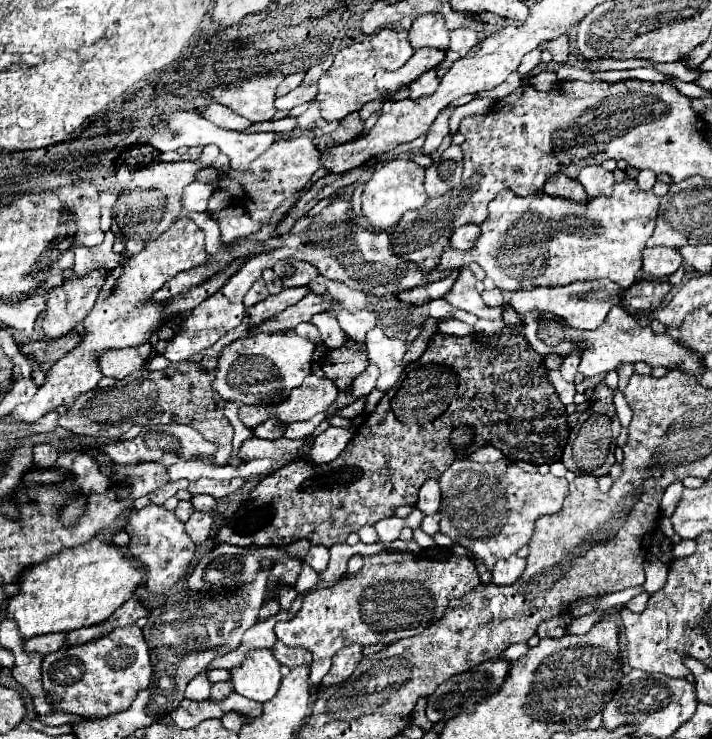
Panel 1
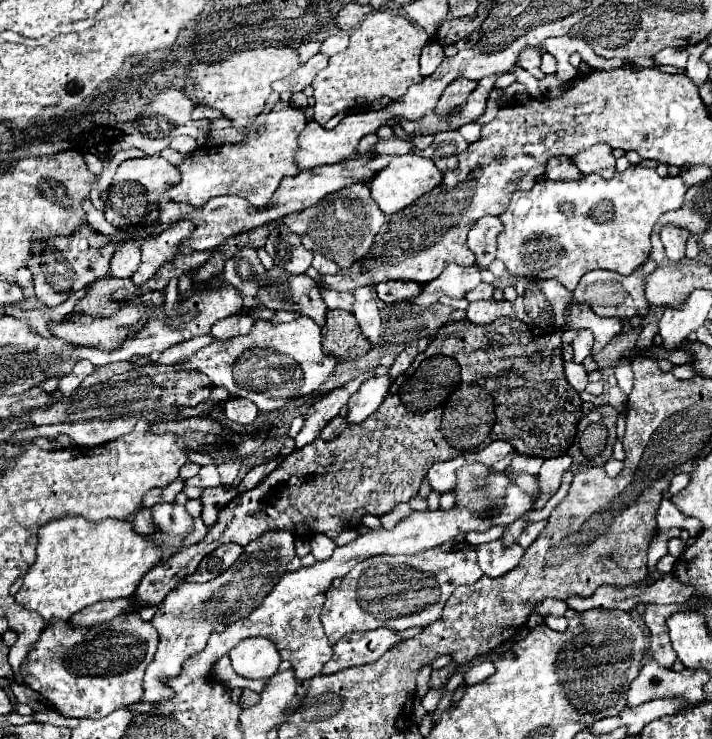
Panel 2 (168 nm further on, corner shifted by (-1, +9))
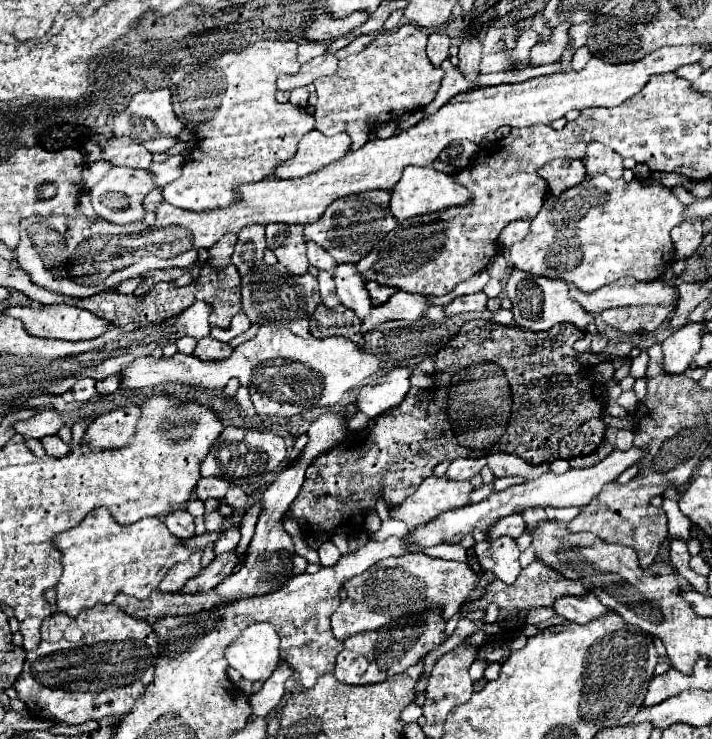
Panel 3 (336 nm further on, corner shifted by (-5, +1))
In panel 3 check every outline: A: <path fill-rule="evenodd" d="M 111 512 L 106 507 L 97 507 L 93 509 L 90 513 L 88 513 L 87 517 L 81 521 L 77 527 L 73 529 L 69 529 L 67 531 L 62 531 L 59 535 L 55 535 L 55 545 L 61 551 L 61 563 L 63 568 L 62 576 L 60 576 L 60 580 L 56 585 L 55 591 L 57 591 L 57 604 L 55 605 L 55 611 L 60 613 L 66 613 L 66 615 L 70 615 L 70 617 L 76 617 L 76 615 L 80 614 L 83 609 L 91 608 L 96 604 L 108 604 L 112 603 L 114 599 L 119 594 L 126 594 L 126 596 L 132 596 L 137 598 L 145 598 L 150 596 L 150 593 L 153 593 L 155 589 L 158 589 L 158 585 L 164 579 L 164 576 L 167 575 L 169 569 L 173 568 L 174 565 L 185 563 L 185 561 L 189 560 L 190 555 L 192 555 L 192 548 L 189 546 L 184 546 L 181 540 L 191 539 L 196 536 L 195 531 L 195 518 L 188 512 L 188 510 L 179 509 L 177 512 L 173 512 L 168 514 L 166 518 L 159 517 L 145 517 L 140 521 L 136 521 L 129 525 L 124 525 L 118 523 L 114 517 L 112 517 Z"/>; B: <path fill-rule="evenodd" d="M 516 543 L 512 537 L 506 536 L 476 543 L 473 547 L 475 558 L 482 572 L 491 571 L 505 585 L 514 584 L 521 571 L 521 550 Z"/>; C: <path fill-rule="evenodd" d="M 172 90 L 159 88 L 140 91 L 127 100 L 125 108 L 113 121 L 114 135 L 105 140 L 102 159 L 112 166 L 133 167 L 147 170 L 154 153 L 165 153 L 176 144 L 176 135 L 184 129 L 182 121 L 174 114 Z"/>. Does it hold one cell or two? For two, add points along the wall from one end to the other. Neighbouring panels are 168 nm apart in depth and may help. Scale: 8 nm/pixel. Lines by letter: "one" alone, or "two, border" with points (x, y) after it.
A: two, border (163, 518), (167, 529), (181, 539)
B: one
C: two, border (114, 135), (132, 137), (152, 153)

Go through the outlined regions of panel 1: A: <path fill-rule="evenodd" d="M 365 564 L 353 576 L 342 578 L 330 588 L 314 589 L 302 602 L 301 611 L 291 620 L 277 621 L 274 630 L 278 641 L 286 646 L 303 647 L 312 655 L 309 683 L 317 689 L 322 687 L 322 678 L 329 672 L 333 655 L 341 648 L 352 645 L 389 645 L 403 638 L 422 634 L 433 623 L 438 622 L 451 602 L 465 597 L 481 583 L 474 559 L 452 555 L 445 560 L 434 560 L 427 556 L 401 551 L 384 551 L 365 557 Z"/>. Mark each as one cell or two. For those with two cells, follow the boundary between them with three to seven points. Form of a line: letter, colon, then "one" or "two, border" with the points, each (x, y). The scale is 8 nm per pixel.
A: one

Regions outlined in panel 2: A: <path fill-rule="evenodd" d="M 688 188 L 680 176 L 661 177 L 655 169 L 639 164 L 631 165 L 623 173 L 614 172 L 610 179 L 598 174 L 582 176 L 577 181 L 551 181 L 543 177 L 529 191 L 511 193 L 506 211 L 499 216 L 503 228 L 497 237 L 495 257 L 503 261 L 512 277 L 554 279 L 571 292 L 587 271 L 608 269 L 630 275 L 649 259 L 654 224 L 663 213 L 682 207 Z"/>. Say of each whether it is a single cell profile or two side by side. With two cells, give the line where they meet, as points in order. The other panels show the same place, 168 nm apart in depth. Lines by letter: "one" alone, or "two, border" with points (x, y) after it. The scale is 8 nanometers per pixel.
A: one

